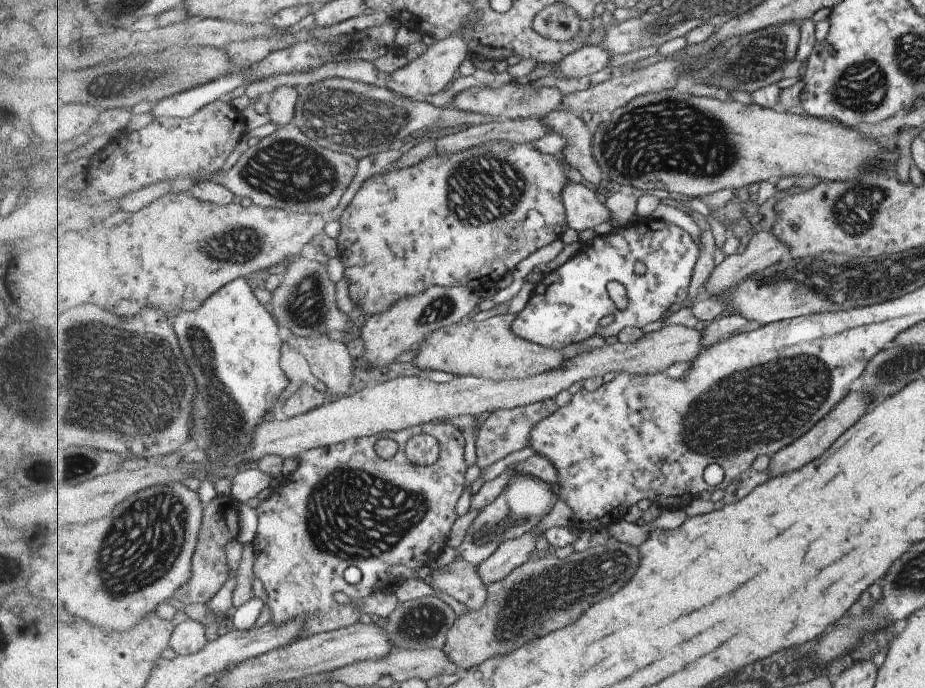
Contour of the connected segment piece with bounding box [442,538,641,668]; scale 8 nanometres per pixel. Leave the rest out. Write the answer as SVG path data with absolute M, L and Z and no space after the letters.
M611 538L607 544L591 547L583 552L576 552L566 558L555 558L552 554L534 555L526 564L509 574L505 580L493 582L488 587L486 606L469 611L457 618L455 626L449 630L445 647L442 649L447 657L461 668L479 666L495 656L505 656L517 650L527 640L535 640L535 636L547 636L547 632L555 632L555 628L569 626L577 622L591 606L615 592L623 590L627 582L635 576L641 562L639 548L628 543L618 542Z

